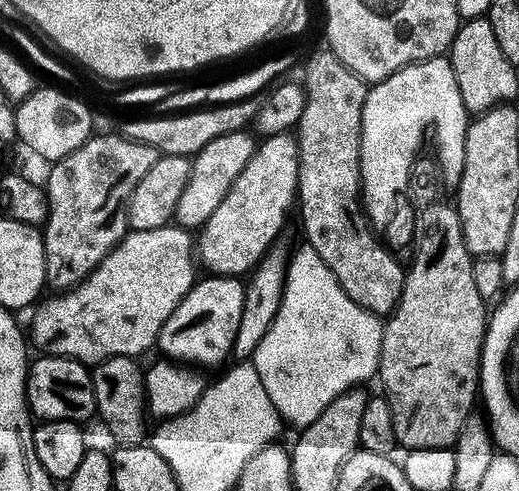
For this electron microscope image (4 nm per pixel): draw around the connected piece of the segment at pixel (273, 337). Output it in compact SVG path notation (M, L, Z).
M309 244L303 245L303 250L292 254L286 271L286 287L280 312L252 359L281 421L286 424L291 422L297 428L316 424L316 420L320 420L322 413L337 398L355 388L365 387L365 382L373 374L375 377L379 373L382 364L383 329L383 319L353 302Z

